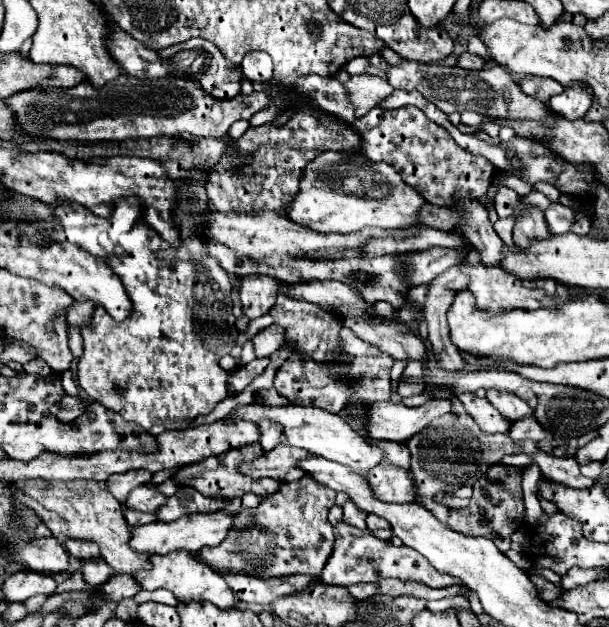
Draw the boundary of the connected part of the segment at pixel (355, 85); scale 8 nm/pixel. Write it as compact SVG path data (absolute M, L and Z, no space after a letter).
M358 74L350 76L350 80L344 84L348 98L354 104L354 116L364 116L368 114L378 102L388 98L394 88L386 78L380 76L368 76L368 74Z

